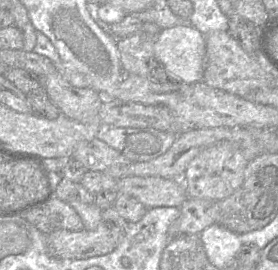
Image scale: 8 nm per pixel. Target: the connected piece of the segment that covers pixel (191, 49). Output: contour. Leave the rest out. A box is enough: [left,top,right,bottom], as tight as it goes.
[154,23,206,82]

